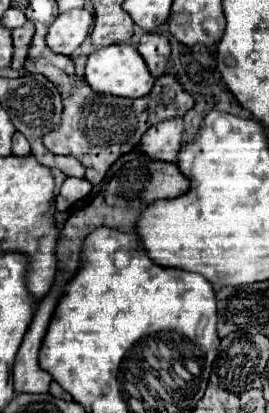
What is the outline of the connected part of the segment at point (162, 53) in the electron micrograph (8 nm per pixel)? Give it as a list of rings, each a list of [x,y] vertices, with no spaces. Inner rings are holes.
[[[144,34],[138,44],[138,52],[142,54],[146,66],[152,76],[162,76],[166,72],[166,64],[170,60],[170,42],[162,34]]]

